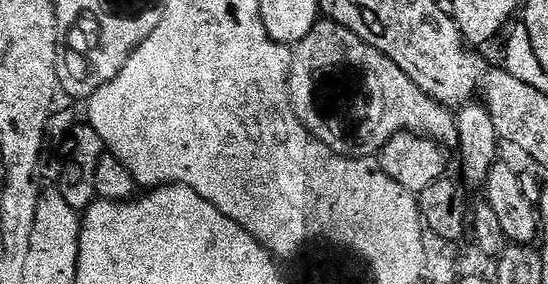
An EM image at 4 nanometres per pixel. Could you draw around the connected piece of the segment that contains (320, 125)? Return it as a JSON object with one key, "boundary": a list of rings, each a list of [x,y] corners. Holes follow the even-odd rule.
{"boundary":[[[320,19],[315,23],[312,31],[308,31],[306,38],[298,42],[293,50],[290,58],[290,106],[300,123],[317,141],[342,157],[373,158],[390,138],[405,132],[429,137],[443,147],[454,147],[458,144],[458,122],[447,106],[420,91],[420,87],[416,87],[416,83],[412,83],[412,79],[408,79],[408,75],[404,75],[404,71],[400,71],[400,67],[396,67],[396,63],[392,63],[388,55],[364,43],[364,39],[348,31],[348,27],[329,19]],[[350,69],[355,69],[366,80],[366,89],[370,92],[366,101],[374,109],[367,111],[363,121],[354,121],[358,109],[350,105]]]}

